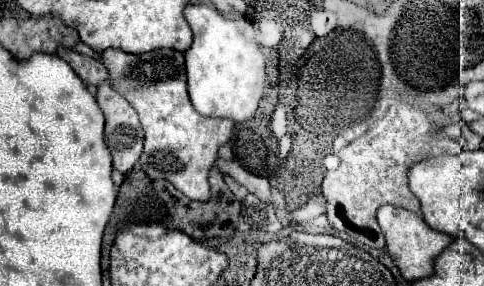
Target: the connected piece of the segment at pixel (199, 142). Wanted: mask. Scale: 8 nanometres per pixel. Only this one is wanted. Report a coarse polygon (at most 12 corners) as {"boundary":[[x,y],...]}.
{"boundary":[[175,50],[101,54],[145,130],[141,168],[191,200],[231,120],[201,116]]}

